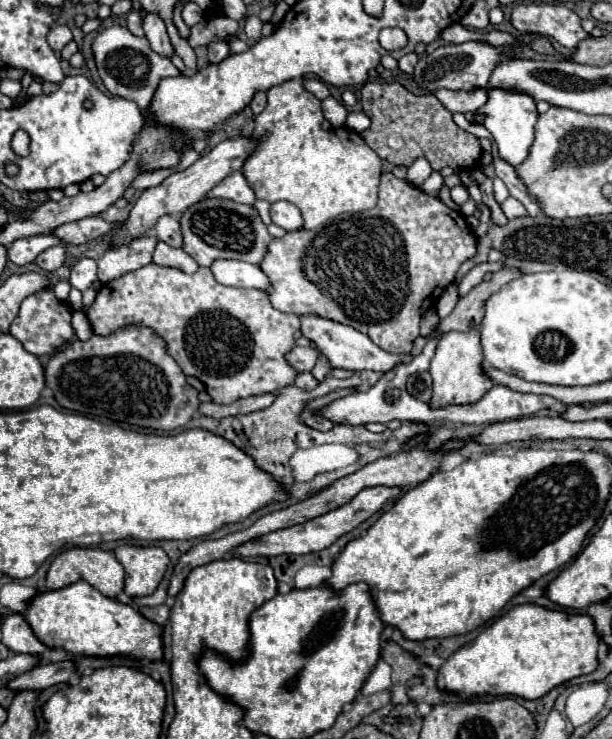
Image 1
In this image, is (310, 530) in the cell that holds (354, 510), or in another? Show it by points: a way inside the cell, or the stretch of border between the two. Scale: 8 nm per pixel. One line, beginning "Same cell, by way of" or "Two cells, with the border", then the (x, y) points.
Same cell, by way of (338, 526), (317, 535)

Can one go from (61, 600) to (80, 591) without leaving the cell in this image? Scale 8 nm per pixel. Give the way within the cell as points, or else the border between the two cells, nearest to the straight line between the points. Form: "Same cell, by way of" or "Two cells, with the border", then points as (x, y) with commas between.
Same cell, by way of (66, 602)

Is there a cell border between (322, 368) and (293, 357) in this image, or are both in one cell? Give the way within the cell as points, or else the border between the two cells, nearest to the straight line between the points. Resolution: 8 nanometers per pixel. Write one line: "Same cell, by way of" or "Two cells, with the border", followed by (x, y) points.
Two cells, with the border (311, 372), (314, 369), (314, 366), (316, 365), (316, 360), (319, 356), (319, 353)

